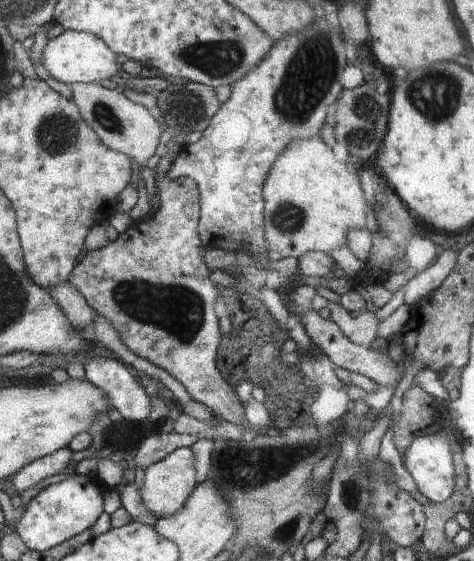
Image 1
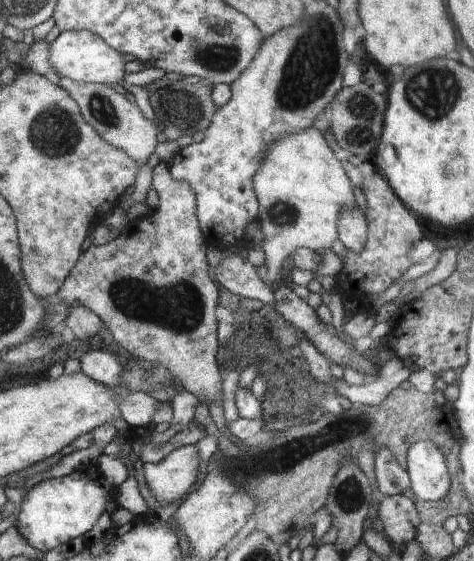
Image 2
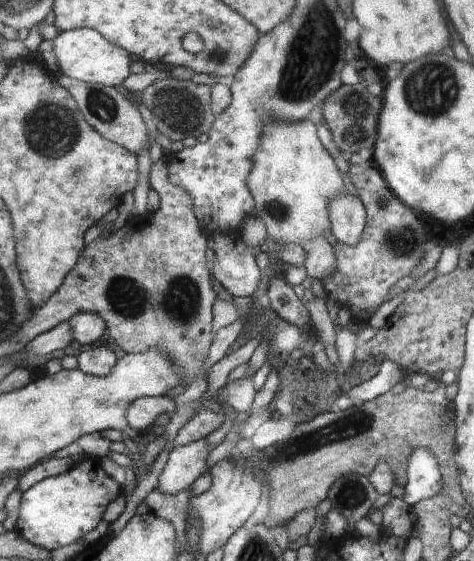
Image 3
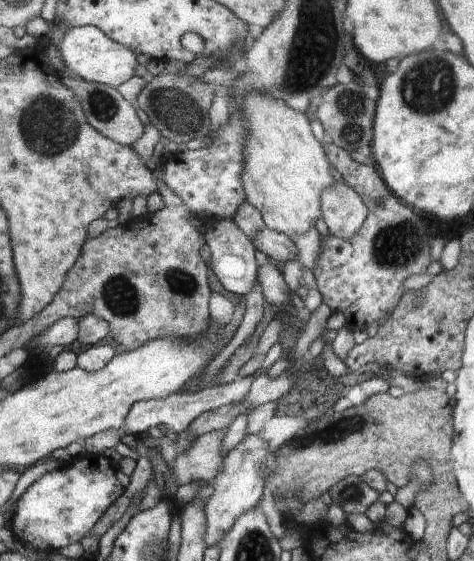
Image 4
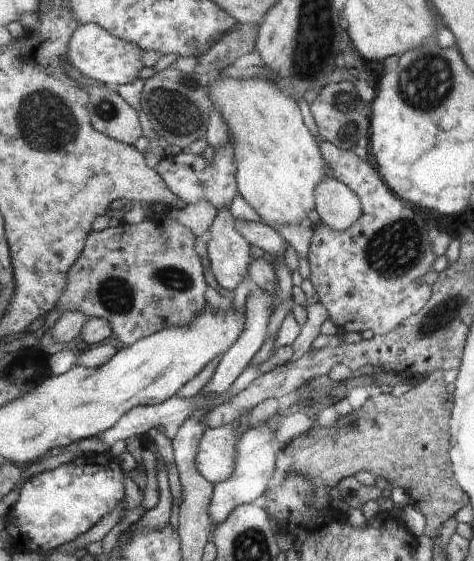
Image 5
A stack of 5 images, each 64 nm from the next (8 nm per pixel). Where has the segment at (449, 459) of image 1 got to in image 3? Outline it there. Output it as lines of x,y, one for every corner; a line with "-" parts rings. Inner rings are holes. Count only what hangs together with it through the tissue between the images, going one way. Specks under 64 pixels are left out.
422,448
408,460
408,480
402,500
414,506
424,498
432,498
444,488
444,475
438,459
430,450

